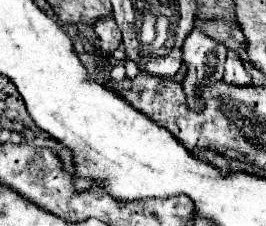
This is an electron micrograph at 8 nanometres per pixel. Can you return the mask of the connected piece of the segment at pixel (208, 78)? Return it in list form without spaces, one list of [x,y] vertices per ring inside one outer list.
[[[202,27],[190,31],[184,41],[184,63],[188,67],[184,79],[184,91],[188,95],[188,107],[194,111],[202,109],[202,101],[196,95],[198,85],[210,85],[222,79],[226,47],[216,39],[208,37]]]

